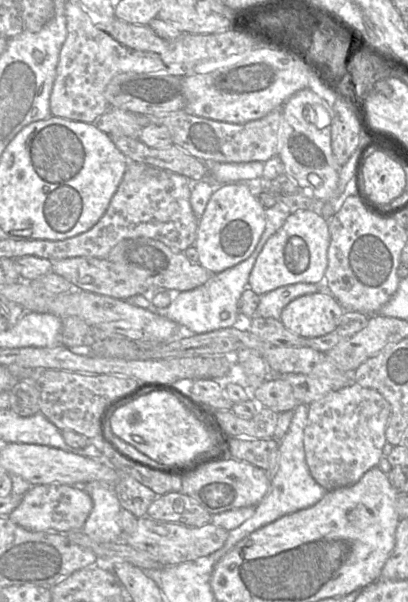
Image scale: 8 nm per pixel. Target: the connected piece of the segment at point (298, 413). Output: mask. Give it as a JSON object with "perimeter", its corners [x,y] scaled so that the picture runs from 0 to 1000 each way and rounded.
{"perimeter":[[[733,669],[718,681],[718,693],[708,714],[686,731],[684,764],[676,779],[662,786],[664,807],[647,827],[627,839],[623,854],[586,875],[559,882],[559,892],[547,907],[529,914],[556,919],[586,899],[689,859],[750,846],[772,839],[797,822],[801,814],[787,807],[762,789],[745,748],[745,714],[752,704],[755,673]]]}

